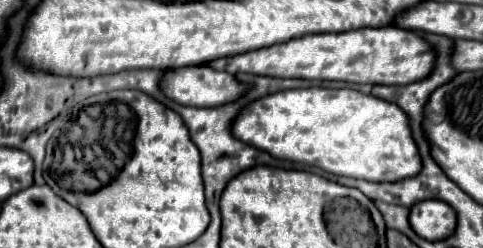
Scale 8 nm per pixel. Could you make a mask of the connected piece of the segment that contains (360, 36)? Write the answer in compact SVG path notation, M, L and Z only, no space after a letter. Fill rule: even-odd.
M399 26L361 28L343 34L307 34L285 44L253 50L241 56L229 56L213 60L209 64L215 70L231 74L247 72L273 78L305 78L305 80L341 80L351 84L393 84L405 86L425 80L435 68L433 46L415 34Z

